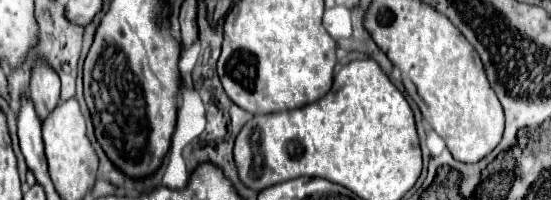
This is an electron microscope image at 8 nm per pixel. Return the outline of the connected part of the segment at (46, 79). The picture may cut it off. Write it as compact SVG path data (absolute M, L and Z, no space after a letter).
M40 58L32 68L30 98L40 118L44 118L46 112L50 112L50 108L54 108L54 104L58 104L60 100L60 78L54 72L54 68L50 68L48 64L42 64Z

